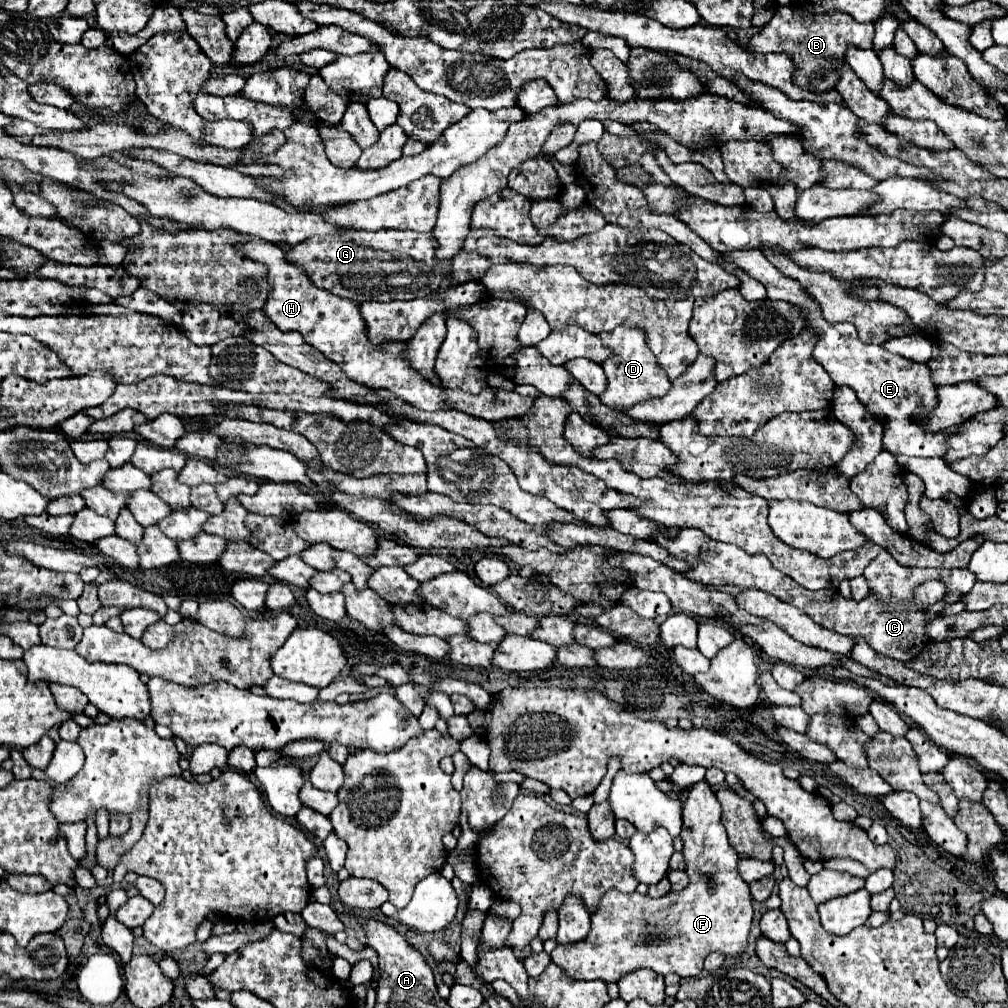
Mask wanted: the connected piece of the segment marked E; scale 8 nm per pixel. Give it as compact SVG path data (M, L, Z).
M730 251L726 253L726 259L736 263L740 269L744 269L748 275L758 279L770 299L788 301L796 307L800 307L806 327L814 331L816 345L814 345L814 359L826 369L826 373L834 379L834 383L846 385L856 391L858 399L866 405L866 409L878 417L884 419L884 449L890 453L902 453L908 457L940 457L946 453L946 437L950 435L952 427L940 433L924 433L920 425L912 423L912 415L920 405L926 409L932 409L936 403L936 385L930 379L930 369L922 363L908 361L900 355L894 355L884 349L884 345L872 345L862 343L858 339L858 331L852 323L830 323L824 319L820 305L804 291L804 287L786 275L778 271L762 251Z

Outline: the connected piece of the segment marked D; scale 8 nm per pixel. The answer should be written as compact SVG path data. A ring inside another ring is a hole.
M616 327L614 331L602 333L598 337L602 339L602 343L606 343L606 347L610 347L610 351L614 351L614 355L610 355L606 363L602 363L602 369L608 377L608 387L600 395L600 401L606 407L622 411L622 409L632 407L638 401L652 399L652 397L664 397L670 391L672 383L666 379L666 373L658 367L654 355L646 347L642 331L632 329L632 327Z

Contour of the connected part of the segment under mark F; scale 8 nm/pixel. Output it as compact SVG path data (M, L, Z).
M706 781L696 783L690 793L688 801L682 807L682 833L680 839L684 843L684 859L686 859L686 875L690 879L688 887L682 891L670 891L666 897L652 899L640 893L620 893L616 889L608 891L598 911L592 915L592 929L588 937L574 945L556 945L550 953L552 961L566 969L568 975L574 979L602 979L602 981L618 981L622 975L648 967L658 975L676 973L680 977L696 977L702 973L702 965L706 955L720 951L726 957L738 957L744 953L748 945L748 933L752 925L752 897L748 885L738 875L738 853L728 841L726 829L720 821L720 803Z

